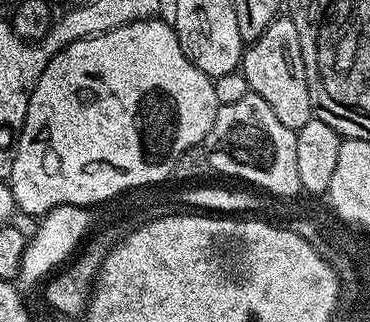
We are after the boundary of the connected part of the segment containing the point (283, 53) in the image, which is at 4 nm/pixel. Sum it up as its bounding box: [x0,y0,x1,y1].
[242,17,314,132]

